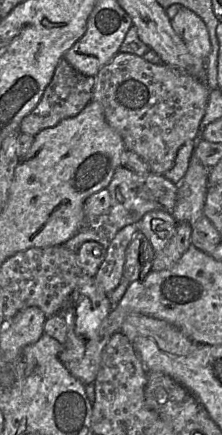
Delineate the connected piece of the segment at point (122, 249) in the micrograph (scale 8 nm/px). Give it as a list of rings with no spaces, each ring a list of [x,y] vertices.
[[[136,224],[127,225],[115,235],[107,247],[103,263],[93,276],[97,288],[106,295],[109,295],[123,278],[126,249],[137,232]]]

